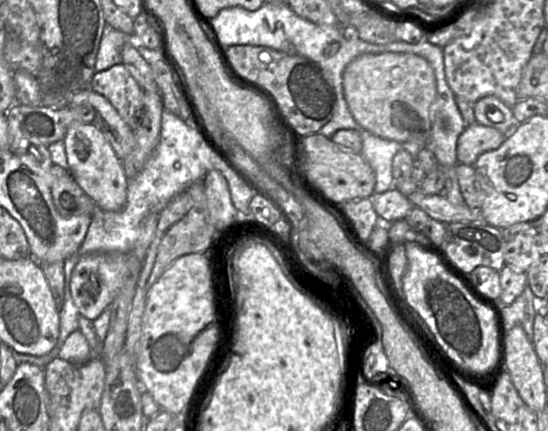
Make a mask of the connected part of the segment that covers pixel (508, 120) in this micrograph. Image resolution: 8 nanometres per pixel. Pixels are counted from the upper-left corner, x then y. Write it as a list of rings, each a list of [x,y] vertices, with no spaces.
[[[493,95],[479,99],[474,104],[474,114],[477,123],[493,127],[505,136],[512,135],[520,124],[514,117],[512,108]]]

